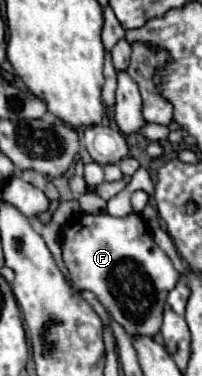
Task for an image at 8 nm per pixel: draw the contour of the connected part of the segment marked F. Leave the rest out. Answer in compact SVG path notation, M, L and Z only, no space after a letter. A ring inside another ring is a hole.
M83 213L69 227L63 227L61 251L75 287L93 291L129 335L155 335L161 329L165 299L179 281L179 273L153 241L139 213L125 217Z

